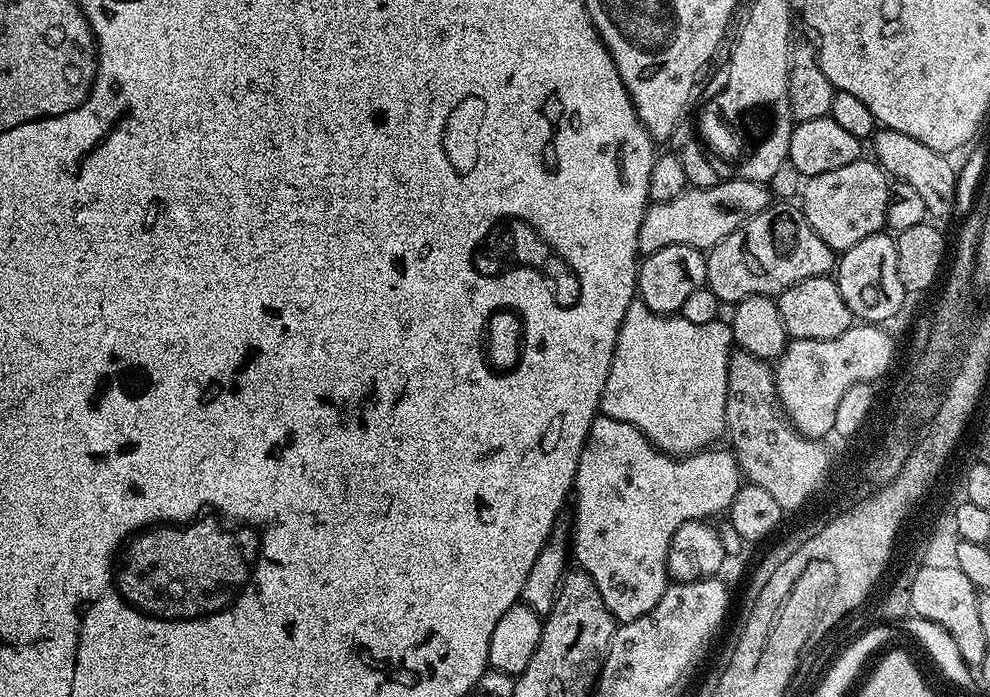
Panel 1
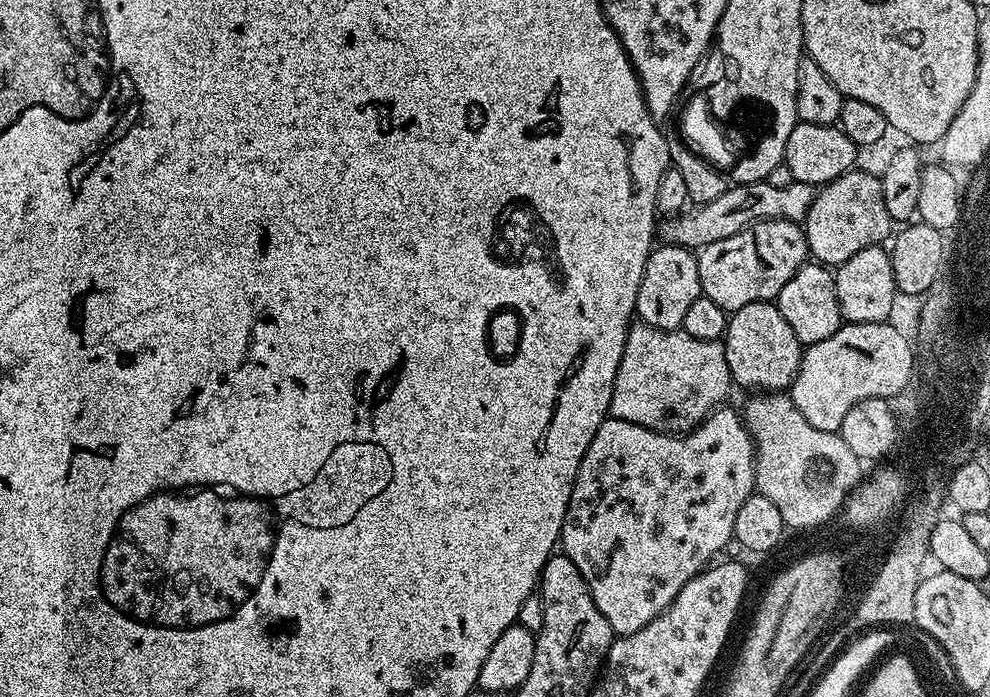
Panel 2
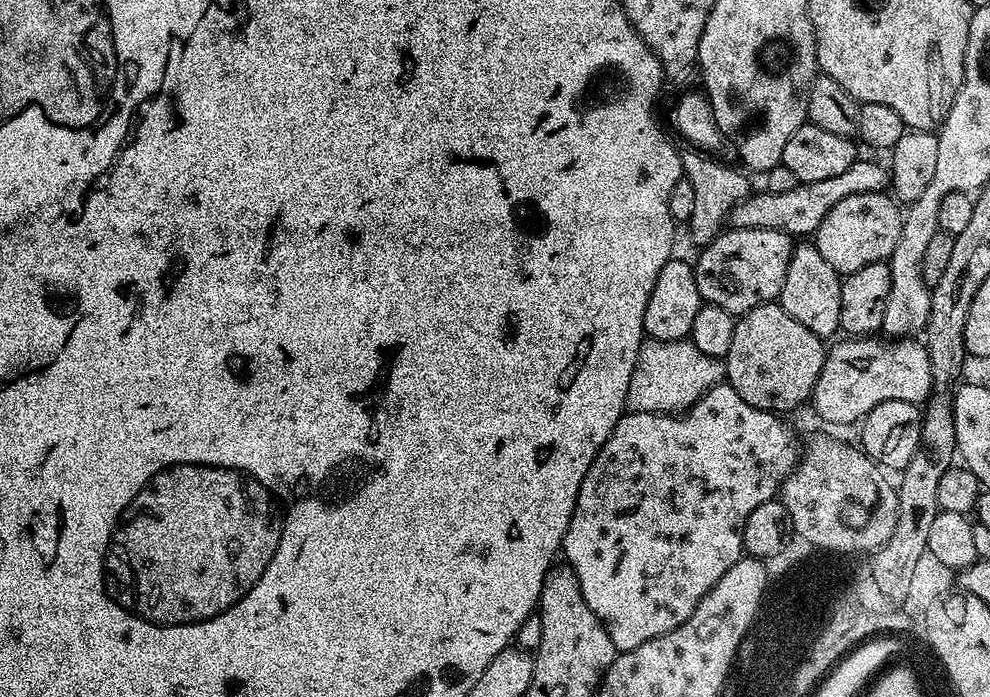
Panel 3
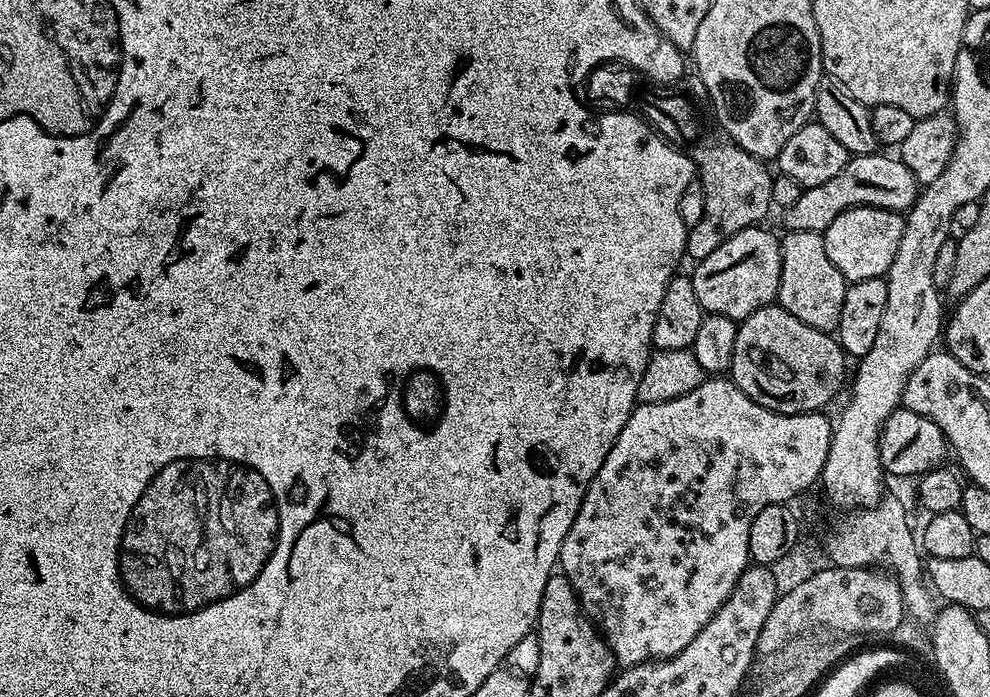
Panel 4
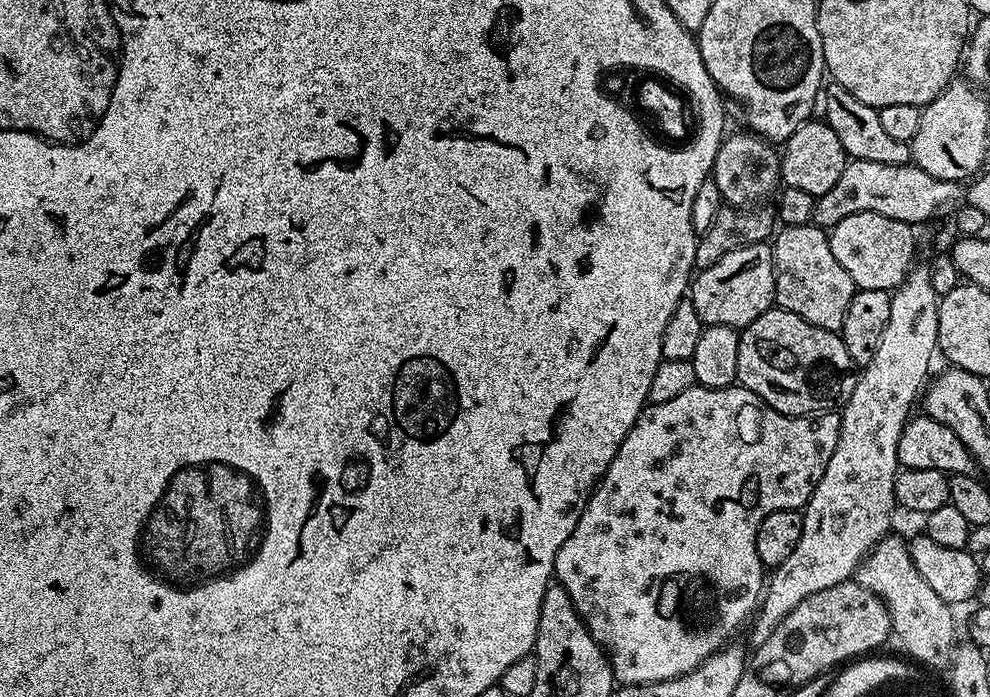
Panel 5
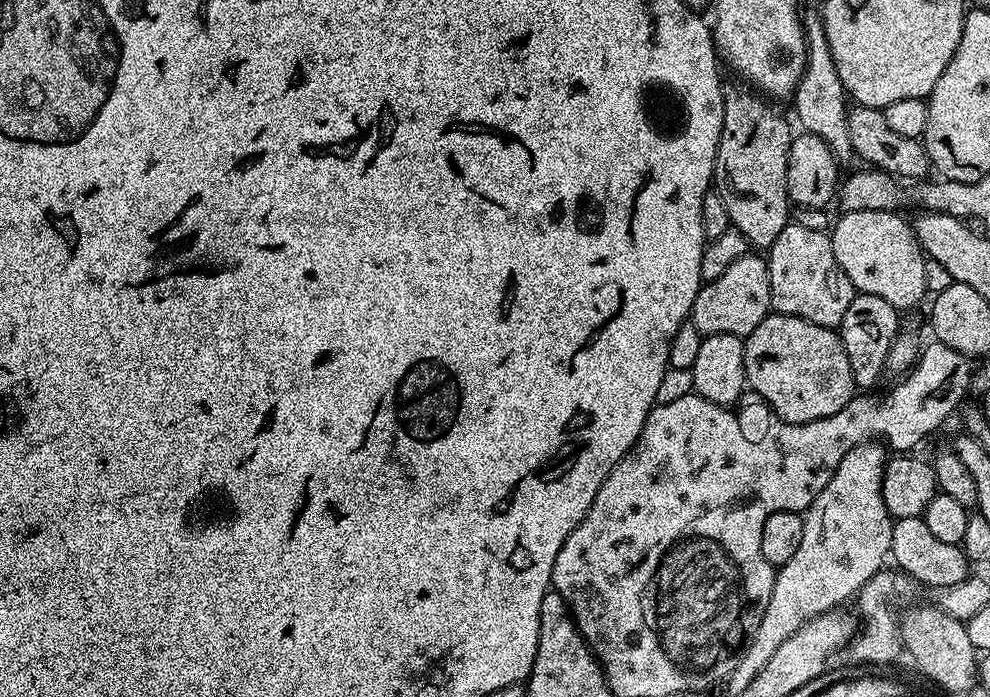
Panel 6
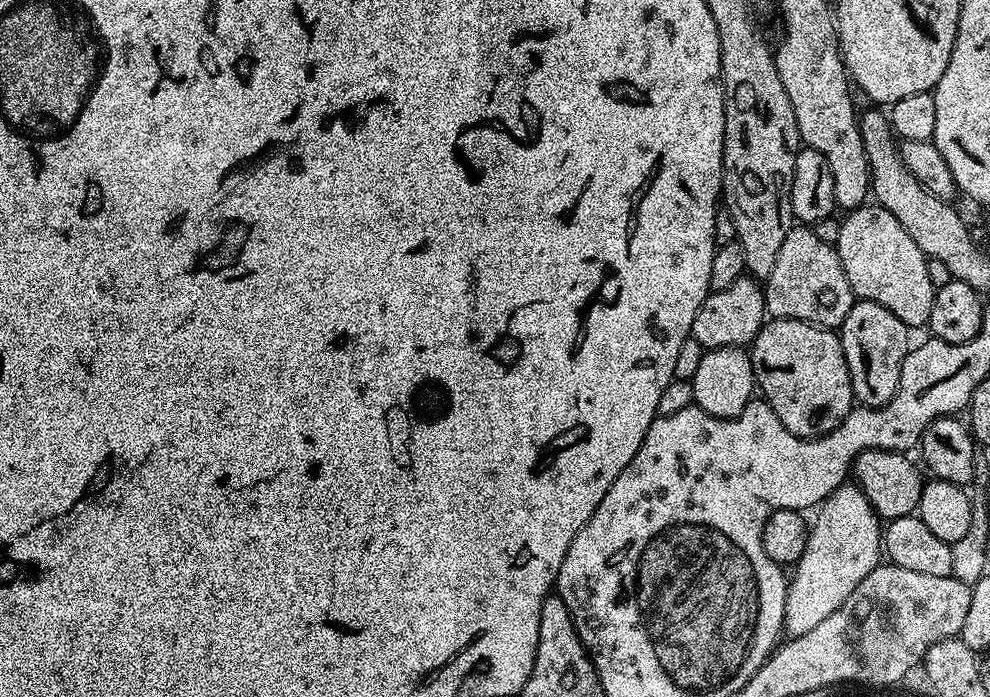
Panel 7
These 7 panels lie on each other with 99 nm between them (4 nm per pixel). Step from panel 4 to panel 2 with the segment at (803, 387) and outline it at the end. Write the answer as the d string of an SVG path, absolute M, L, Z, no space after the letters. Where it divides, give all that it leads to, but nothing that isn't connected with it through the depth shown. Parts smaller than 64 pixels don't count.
M763 300L750 302L750 306L742 306L728 318L728 329L724 331L722 341L726 350L726 362L730 366L730 374L737 385L748 390L767 390L770 392L784 392L791 389L794 378L800 369L800 360L804 357L804 348L794 338L794 330L790 330L786 318L776 309L775 303Z

